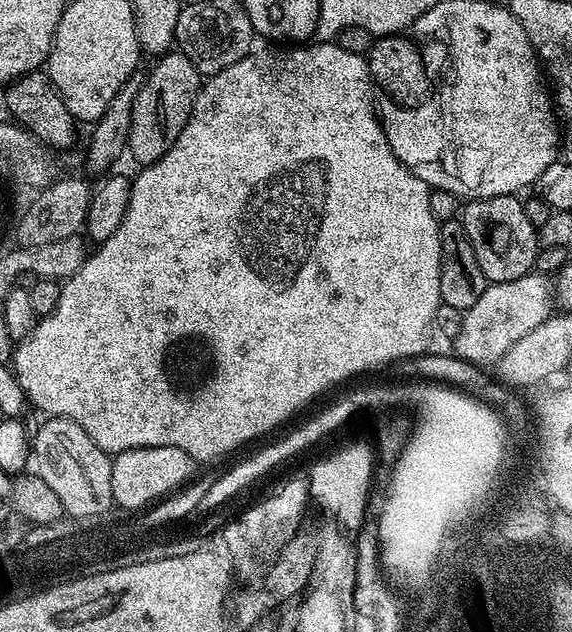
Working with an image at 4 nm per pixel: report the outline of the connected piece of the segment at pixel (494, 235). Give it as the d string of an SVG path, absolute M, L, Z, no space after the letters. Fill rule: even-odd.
M496 195L467 200L461 206L460 220L468 235L468 243L472 243L472 251L476 251L476 263L480 263L480 271L484 271L487 282L520 279L533 270L540 248L538 231L528 215L524 215L522 201L517 196Z

